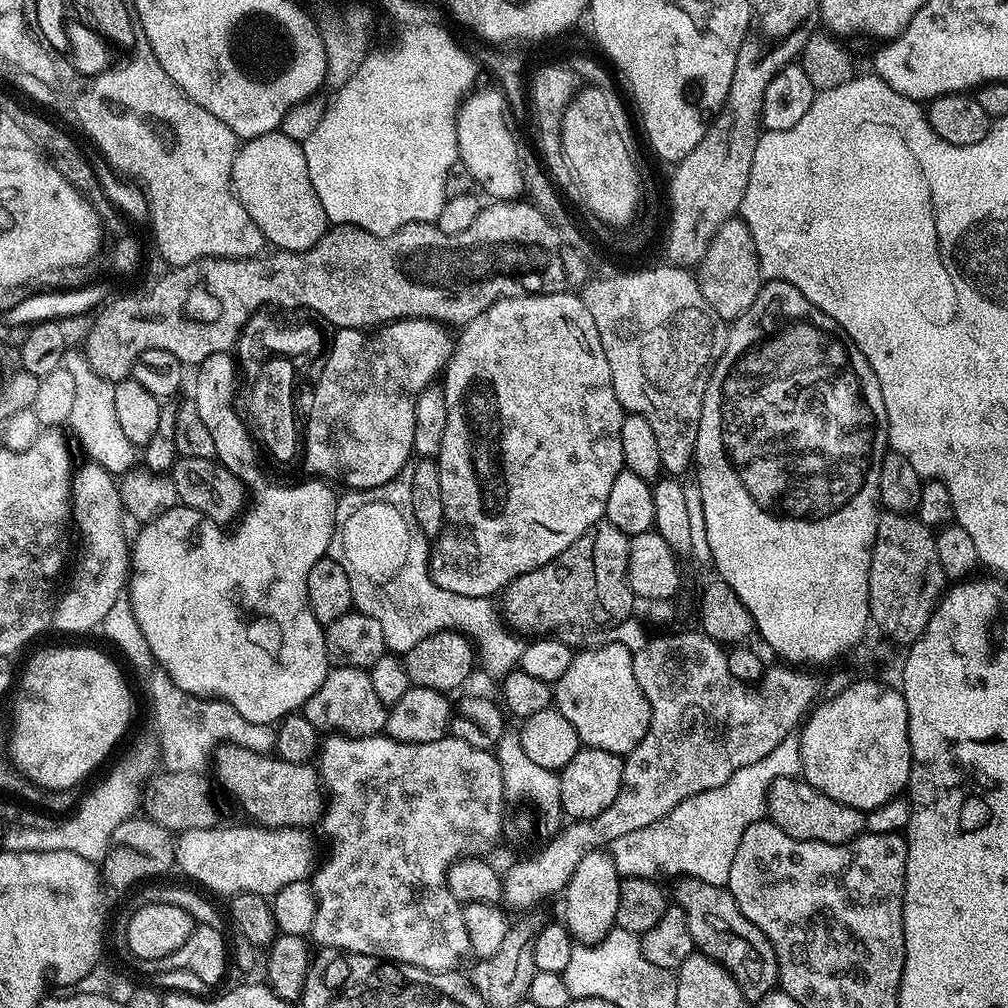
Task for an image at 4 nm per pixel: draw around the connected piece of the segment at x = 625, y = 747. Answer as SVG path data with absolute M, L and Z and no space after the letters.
M615 642L601 648L588 648L585 652L577 651L570 662L570 670L566 670L554 685L554 706L568 719L570 726L578 730L581 745L613 752L621 758L646 738L646 730L650 726L650 702L646 702L646 694L642 694L642 686L638 686L638 678L634 678L632 653L626 646Z

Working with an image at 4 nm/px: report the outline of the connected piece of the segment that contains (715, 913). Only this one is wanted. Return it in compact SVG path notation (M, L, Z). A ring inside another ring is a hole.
M687 878L677 879L675 884L674 900L686 914L693 945L733 976L745 1001L755 1002L773 991L780 979L774 946L766 934L762 934L762 930L758 930L742 910L738 910L738 902L734 902L727 887Z

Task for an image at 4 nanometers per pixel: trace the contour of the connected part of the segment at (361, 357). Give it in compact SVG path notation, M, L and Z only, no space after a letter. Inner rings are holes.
M419 319L395 320L392 324L377 327L373 332L358 328L341 328L335 333L336 337L330 340L330 347L319 365L319 368L321 367L320 377L316 380L316 389L312 392L312 409L308 412L308 433L305 431L302 436L302 460L304 458L304 464L308 467L307 475L309 477L323 478L328 482L341 480L348 488L380 488L383 484L390 483L404 467L404 471L409 467L410 461L414 456L412 447L414 446L416 401L413 398L418 397L426 389L433 387L441 373L447 369L448 360L451 359L454 349L453 333L451 336L447 331L449 329L439 320Z

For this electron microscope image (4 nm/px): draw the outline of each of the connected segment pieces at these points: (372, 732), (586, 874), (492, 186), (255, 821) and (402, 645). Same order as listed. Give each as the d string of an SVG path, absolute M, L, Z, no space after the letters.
M333 667L322 686L310 694L302 714L320 734L375 736L384 732L388 708L382 698L378 698L378 690L374 690L371 671Z
M611 851L591 852L582 858L582 862L578 862L567 888L562 893L564 899L562 920L577 941L595 944L614 927L618 914L621 879Z
M496 86L479 88L465 95L456 111L458 160L466 166L466 170L470 170L473 181L479 187L481 184L492 195L493 201L507 202L517 199L524 192L524 179L518 158L518 137L508 129L510 116L506 111L503 91Z
M225 743L214 753L216 780L236 799L236 804L249 816L253 825L262 828L303 828L315 825L323 817L326 793L320 783L319 771L311 763L286 762L275 754L255 752L246 746Z
M372 500L369 504L358 505L345 520L343 517L339 525L338 559L350 578L350 594L355 611L370 614L370 618L375 618L381 623L384 647L389 653L406 654L414 646L418 646L422 638L430 638L430 634L457 630L469 634L475 640L482 664L490 671L497 674L512 671L520 663L525 641L506 623L495 599L450 594L450 590L442 590L442 586L433 582L430 571L429 537L422 534L422 530L412 520L411 515L401 508L395 508L384 500Z

